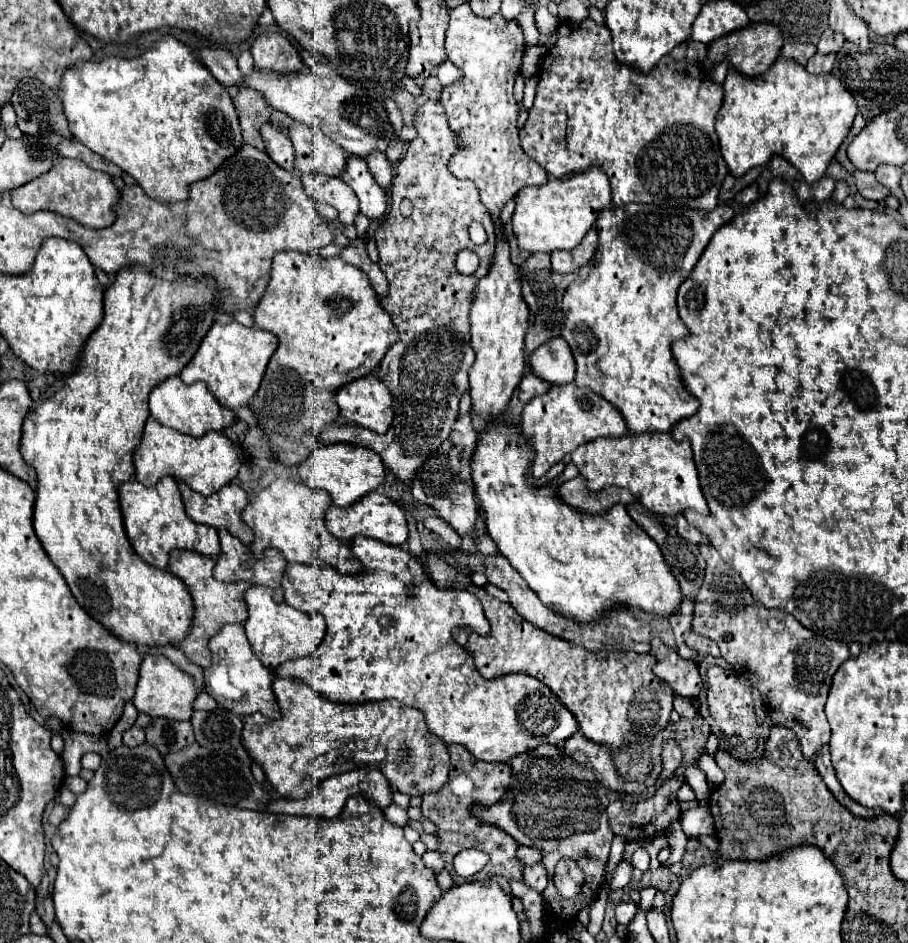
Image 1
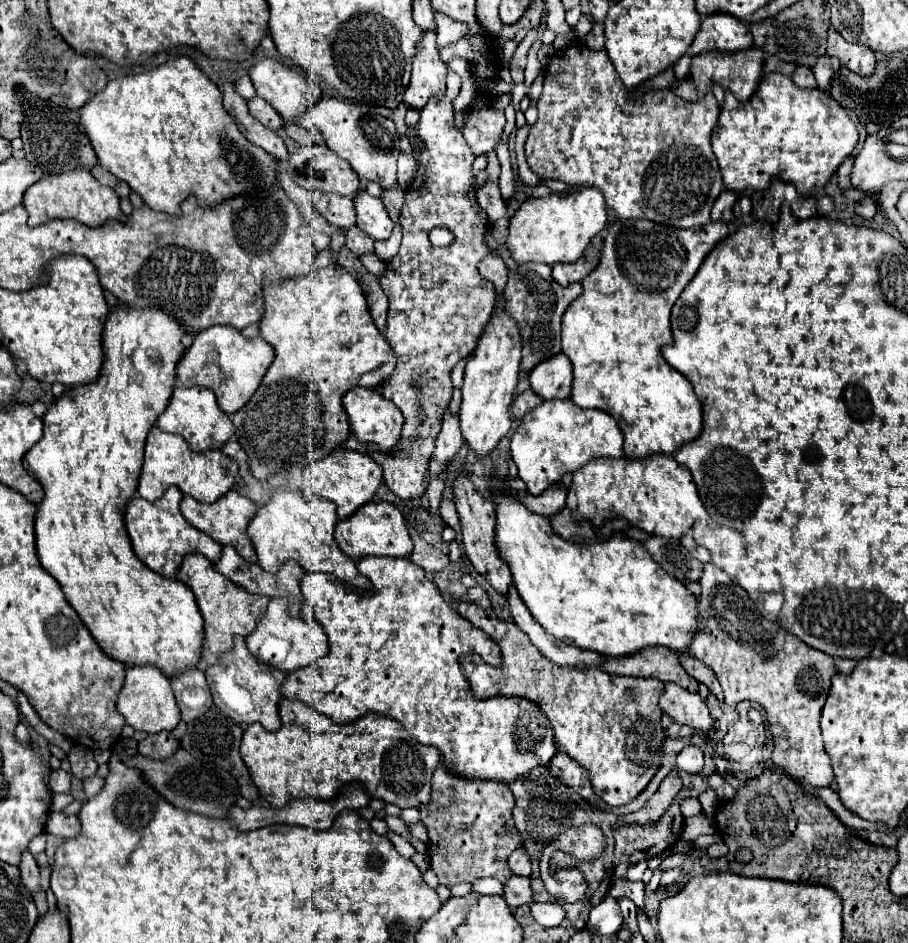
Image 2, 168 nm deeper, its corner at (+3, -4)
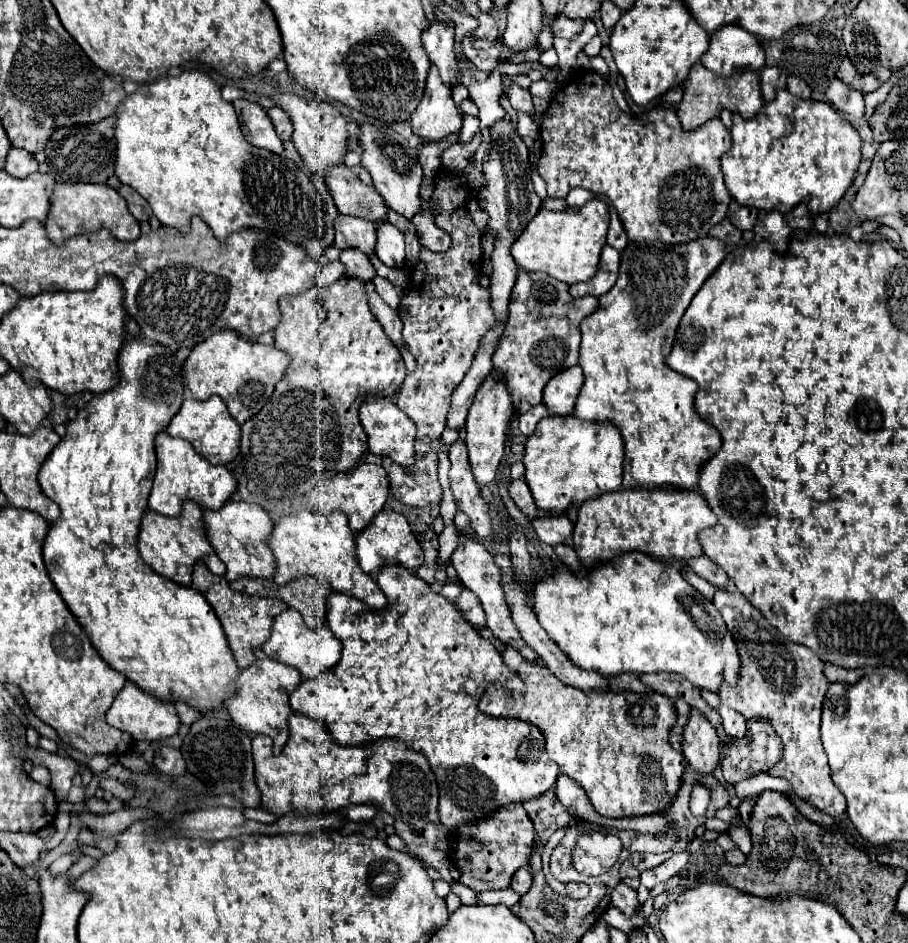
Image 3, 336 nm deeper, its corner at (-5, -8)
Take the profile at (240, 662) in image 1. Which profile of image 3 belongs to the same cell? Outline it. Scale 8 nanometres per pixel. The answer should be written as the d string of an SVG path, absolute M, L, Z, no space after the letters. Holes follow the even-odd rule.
M254 649L254 655L256 655L254 665L240 671L236 679L236 691L230 699L226 699L224 705L226 705L230 719L236 725L240 725L242 729L250 733L262 733L262 735L272 737L274 753L280 753L288 741L288 721L286 719L292 713L290 703L288 703L288 693L298 687L302 677L294 667L282 665L266 657L262 649Z

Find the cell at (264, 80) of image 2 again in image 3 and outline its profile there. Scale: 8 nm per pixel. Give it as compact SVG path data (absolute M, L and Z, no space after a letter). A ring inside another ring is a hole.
M276 91L270 95L270 99L276 103L276 107L288 113L294 127L292 141L314 175L322 175L322 171L328 171L328 167L342 163L342 155L346 153L344 145L348 141L348 131L346 131L346 119L334 105L326 101L310 101L306 97L298 97L296 93L288 91Z

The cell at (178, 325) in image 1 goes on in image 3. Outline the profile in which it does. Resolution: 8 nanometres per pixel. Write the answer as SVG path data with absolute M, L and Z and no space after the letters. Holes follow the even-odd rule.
M130 337L126 339L126 343L120 349L118 355L118 369L120 369L120 383L118 387L114 387L108 393L100 393L94 395L88 405L78 411L74 421L66 423L66 435L60 439L60 443L52 449L52 453L48 455L48 459L42 463L40 471L38 471L38 483L42 487L42 491L58 503L62 515L56 523L50 525L50 531L44 539L44 565L48 569L50 579L54 581L58 593L62 595L62 599L66 601L66 605L70 607L70 611L74 611L74 617L78 619L78 623L84 627L84 631L88 633L94 649L100 653L102 659L106 659L110 663L112 669L124 673L132 683L136 683L138 687L142 687L144 691L148 691L150 695L162 699L162 701L186 701L188 705L200 709L200 711L212 711L218 709L224 699L228 699L228 695L232 695L234 691L234 681L238 675L238 665L232 659L232 651L228 647L226 635L222 631L222 625L218 621L218 617L214 615L212 607L206 605L206 599L192 587L182 587L176 585L174 581L158 575L156 571L150 569L150 565L146 565L138 553L136 541L138 541L138 527L140 527L140 519L146 511L146 503L150 497L150 489L152 489L152 479L154 479L154 471L156 471L156 453L154 453L154 437L164 431L172 419L172 415L176 415L176 411L182 405L182 361L176 357L176 353L168 351L164 345L160 343L148 343L144 337Z

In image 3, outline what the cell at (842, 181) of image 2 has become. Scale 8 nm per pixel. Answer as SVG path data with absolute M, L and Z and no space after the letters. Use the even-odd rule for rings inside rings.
M864 141L862 143L862 163L858 167L858 175L866 175L868 173L868 167L870 167L870 161L872 161L874 153L876 153L876 147L872 143Z

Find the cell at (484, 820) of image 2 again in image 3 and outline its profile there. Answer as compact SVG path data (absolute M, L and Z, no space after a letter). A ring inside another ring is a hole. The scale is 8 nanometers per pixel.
M510 803L496 809L492 815L476 819L476 823L458 825L450 837L448 859L458 869L458 883L468 885L474 891L504 889L510 885L512 875L528 865L534 845L534 827L524 811L522 803Z

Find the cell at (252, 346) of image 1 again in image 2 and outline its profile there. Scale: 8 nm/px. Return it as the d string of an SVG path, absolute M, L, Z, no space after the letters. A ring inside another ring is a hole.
M212 325L194 335L194 341L182 355L176 373L178 381L184 387L202 385L214 391L218 407L224 413L232 415L250 401L272 361L274 361L274 349L262 337L246 339L238 329L230 325Z

